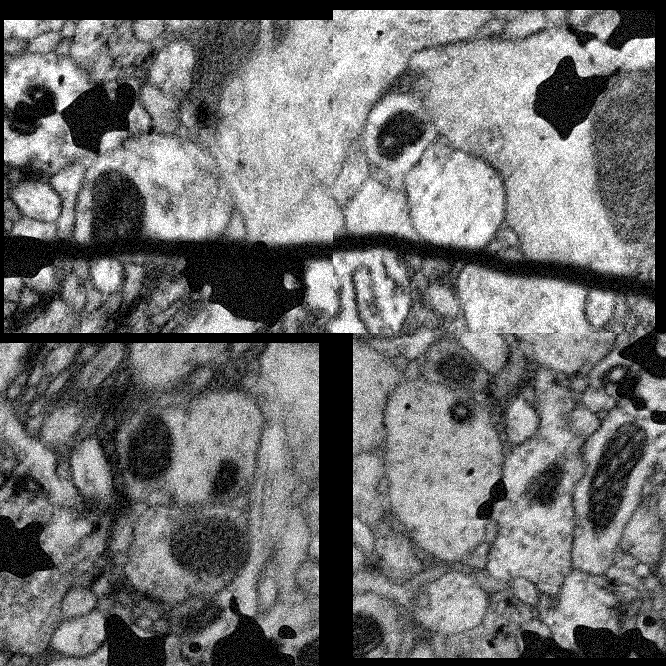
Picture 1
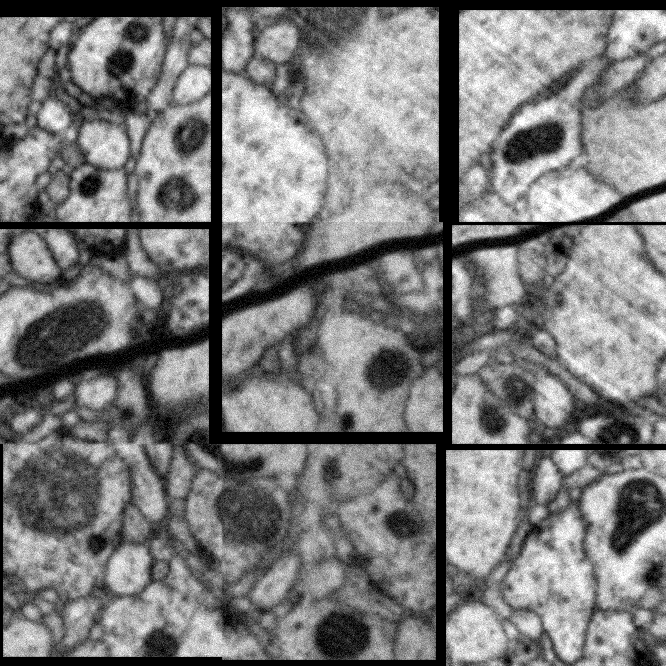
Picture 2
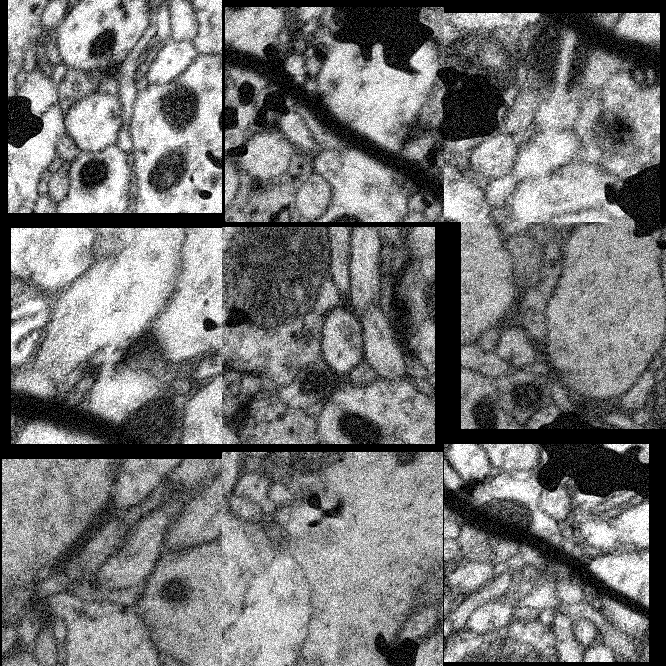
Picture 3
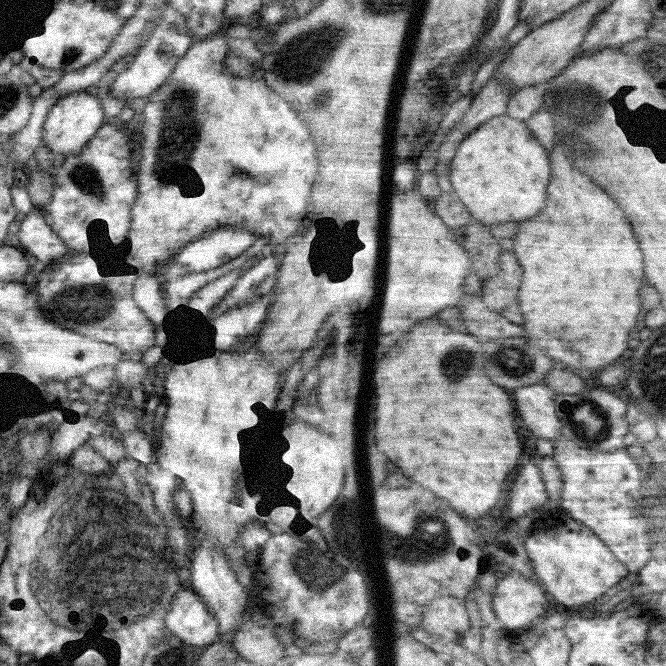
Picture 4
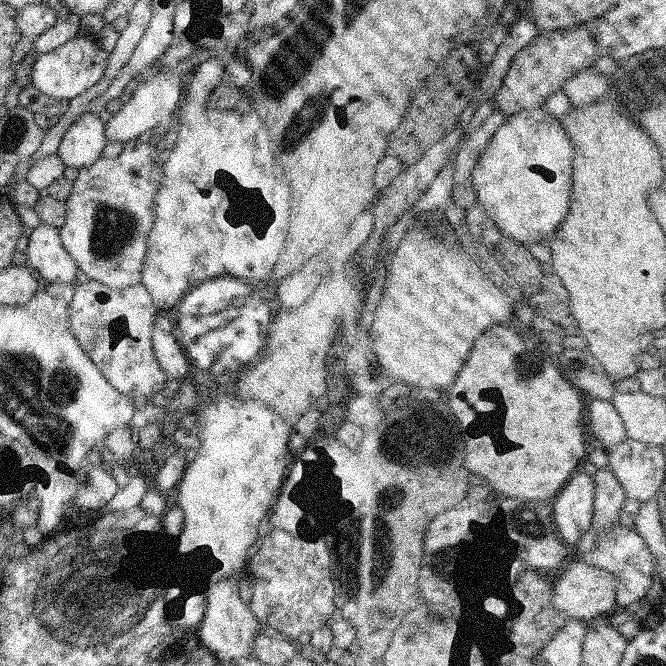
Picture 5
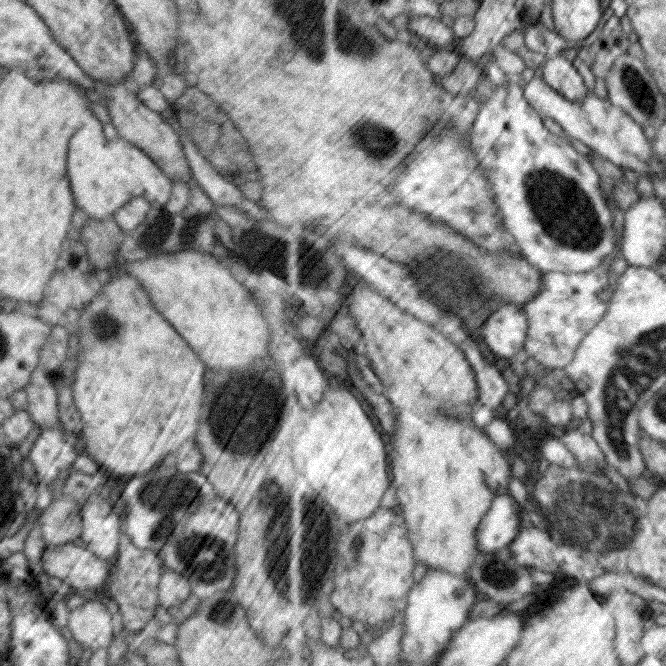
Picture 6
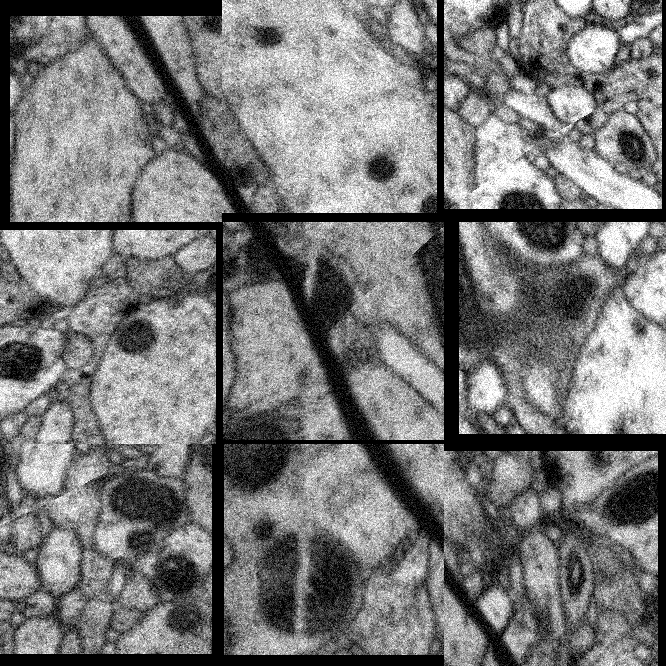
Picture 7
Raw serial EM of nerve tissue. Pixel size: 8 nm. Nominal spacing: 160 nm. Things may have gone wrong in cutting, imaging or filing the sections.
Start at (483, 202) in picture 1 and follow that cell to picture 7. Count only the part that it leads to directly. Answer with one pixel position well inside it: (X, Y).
(180, 210)

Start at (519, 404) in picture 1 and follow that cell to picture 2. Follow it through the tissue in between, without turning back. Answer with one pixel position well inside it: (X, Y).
(548, 482)

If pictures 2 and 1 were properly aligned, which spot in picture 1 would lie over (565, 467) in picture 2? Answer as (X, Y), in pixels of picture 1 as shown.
(545, 420)

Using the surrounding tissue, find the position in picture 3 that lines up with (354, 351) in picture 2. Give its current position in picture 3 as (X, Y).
(120, 407)

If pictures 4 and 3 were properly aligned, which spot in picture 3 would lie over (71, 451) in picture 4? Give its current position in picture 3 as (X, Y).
(472, 617)

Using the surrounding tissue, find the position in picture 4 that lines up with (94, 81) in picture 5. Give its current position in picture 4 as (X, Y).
(84, 51)

